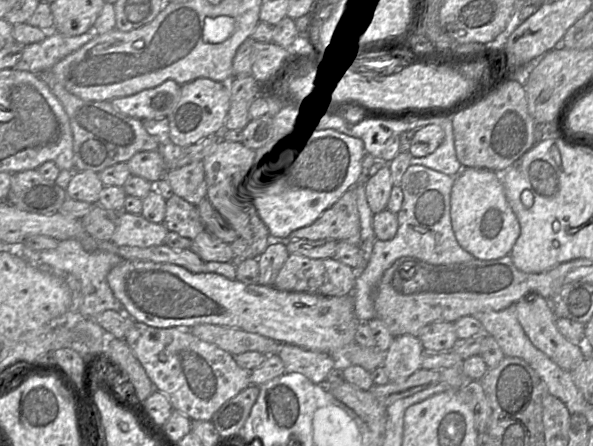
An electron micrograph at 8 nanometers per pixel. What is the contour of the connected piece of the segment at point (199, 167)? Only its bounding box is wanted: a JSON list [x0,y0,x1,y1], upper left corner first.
[164,161,207,205]

